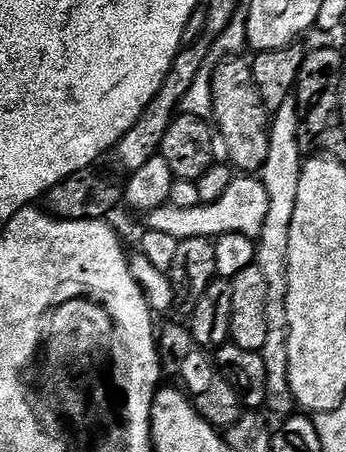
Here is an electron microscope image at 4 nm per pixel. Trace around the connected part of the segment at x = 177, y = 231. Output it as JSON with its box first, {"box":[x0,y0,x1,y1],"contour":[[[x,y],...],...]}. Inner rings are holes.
{"box":[147,174,267,240],"contour":[[[241,174],[233,179],[231,186],[219,198],[210,204],[197,203],[194,208],[180,208],[174,204],[164,204],[161,208],[151,210],[147,214],[148,231],[159,234],[171,234],[171,238],[186,240],[207,236],[218,238],[223,235],[243,235],[256,238],[259,230],[263,230],[263,222],[267,219],[267,190],[260,179],[249,174]]]}

